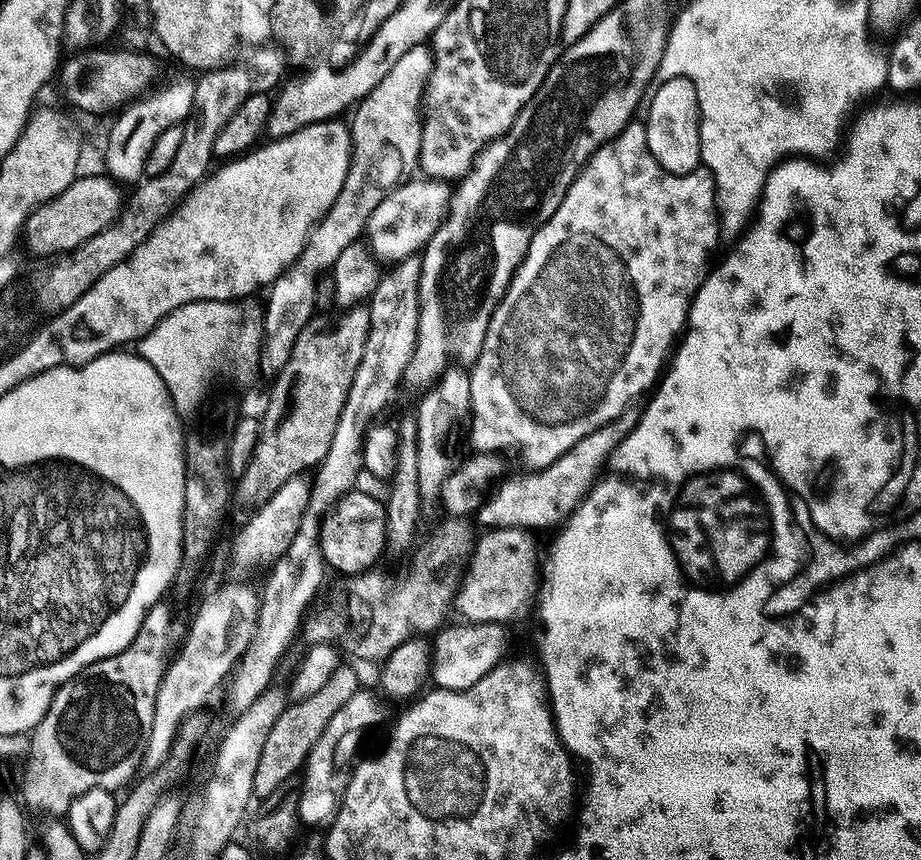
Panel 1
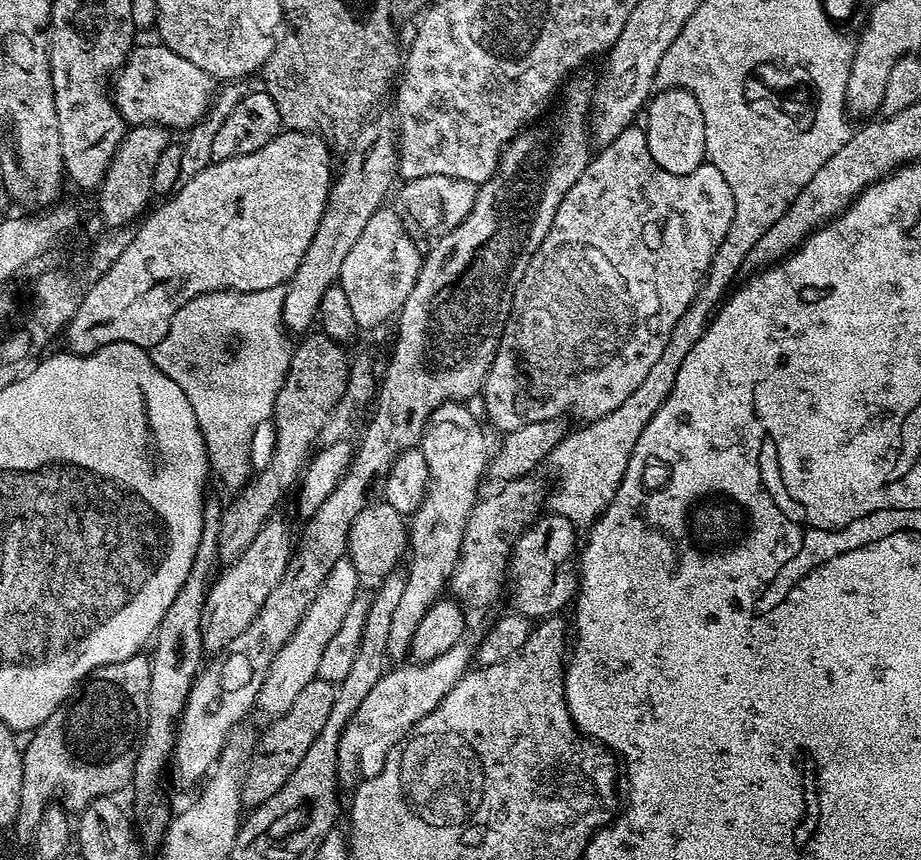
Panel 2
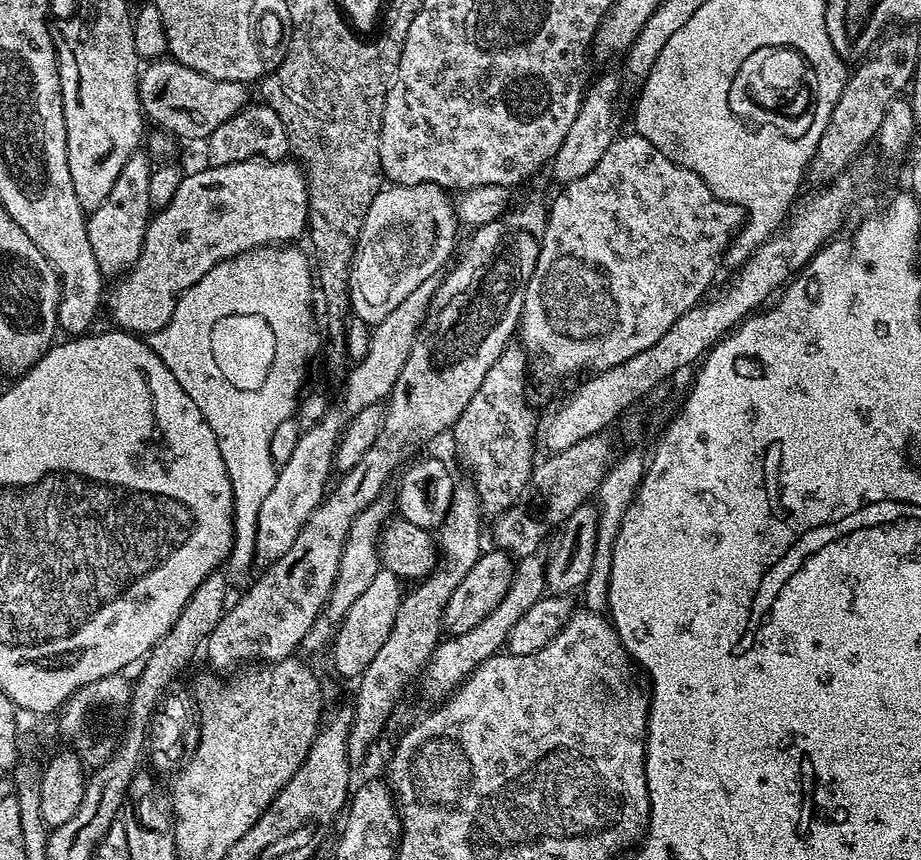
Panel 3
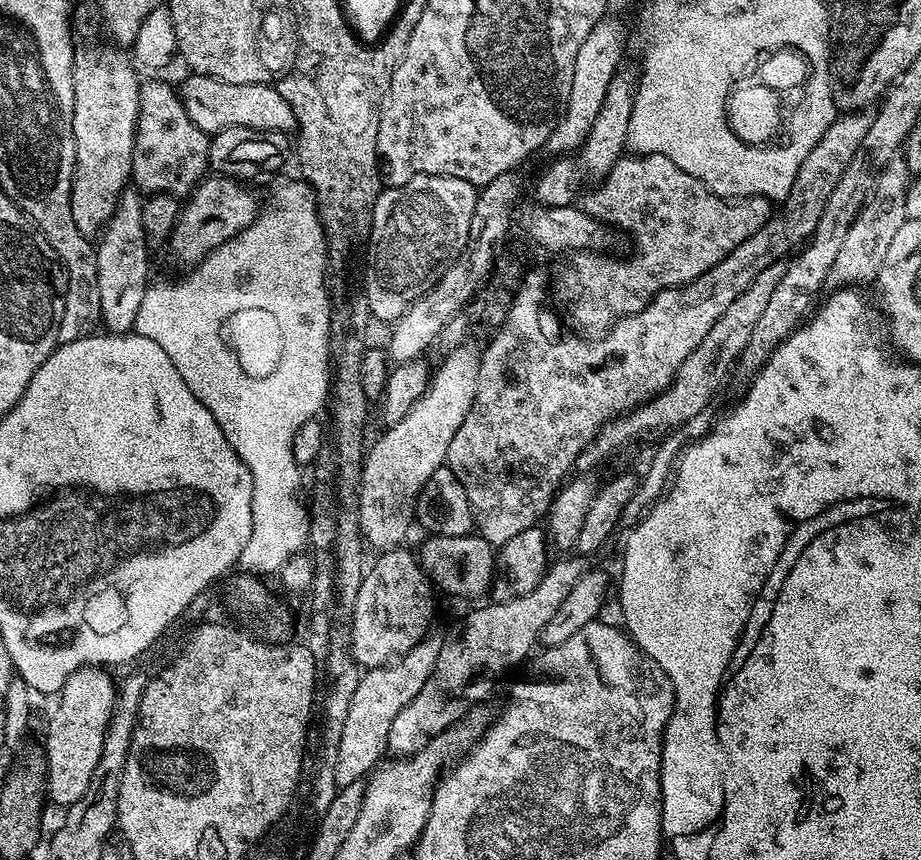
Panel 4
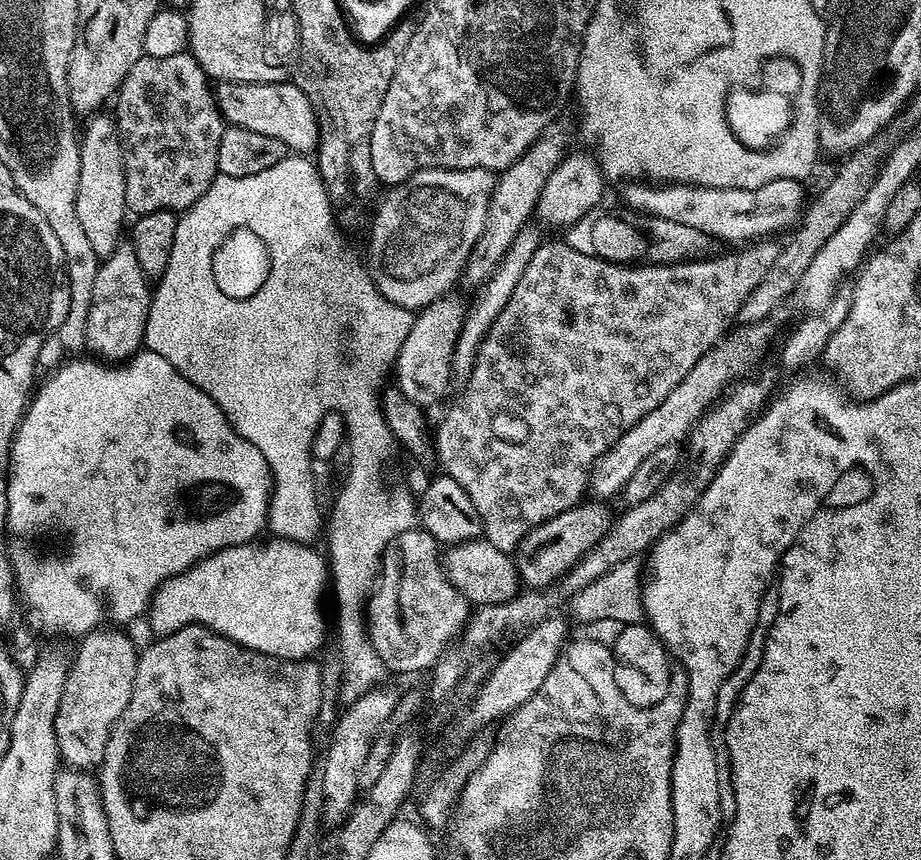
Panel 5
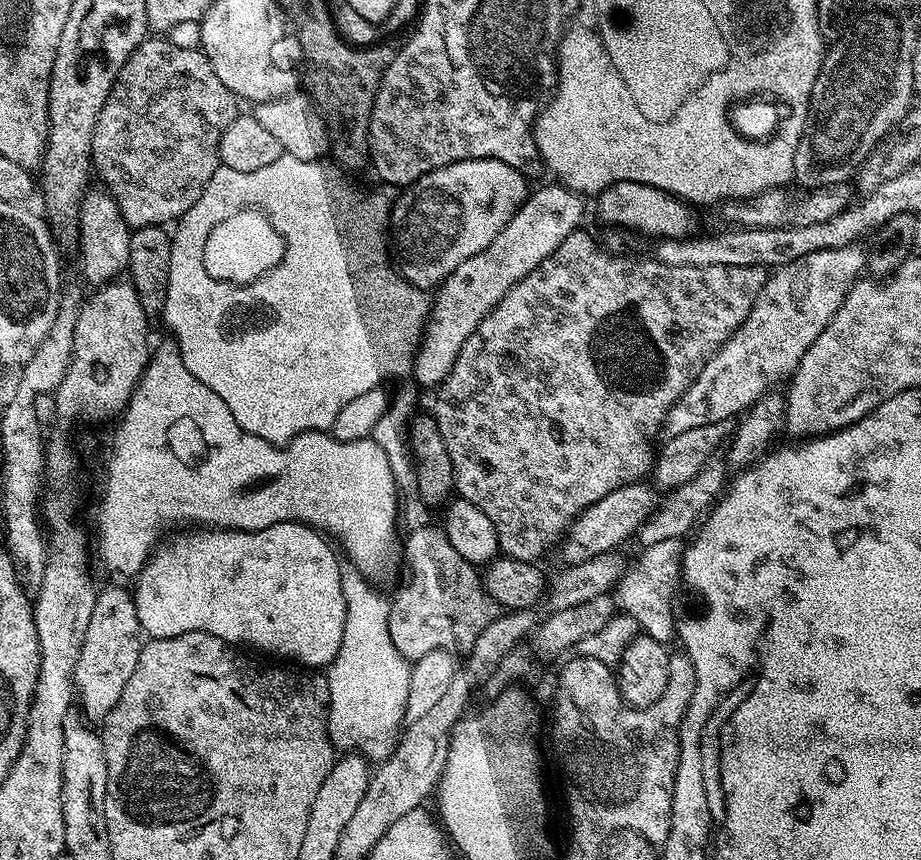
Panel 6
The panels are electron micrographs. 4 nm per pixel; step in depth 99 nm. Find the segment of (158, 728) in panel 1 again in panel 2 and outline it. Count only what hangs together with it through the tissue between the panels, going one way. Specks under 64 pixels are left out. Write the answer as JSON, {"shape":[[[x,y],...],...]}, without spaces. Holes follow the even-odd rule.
{"shape":[[[269,518],[258,530],[254,542],[246,546],[246,554],[238,558],[238,562],[227,565],[213,579],[209,589],[208,597],[204,603],[202,613],[202,644],[203,651],[208,654],[215,654],[230,643],[262,610],[262,602],[270,598],[270,590],[278,586],[282,574],[286,574],[288,564],[294,555],[294,540],[292,544],[292,532],[284,520]],[[224,572],[224,573],[223,573]]]}

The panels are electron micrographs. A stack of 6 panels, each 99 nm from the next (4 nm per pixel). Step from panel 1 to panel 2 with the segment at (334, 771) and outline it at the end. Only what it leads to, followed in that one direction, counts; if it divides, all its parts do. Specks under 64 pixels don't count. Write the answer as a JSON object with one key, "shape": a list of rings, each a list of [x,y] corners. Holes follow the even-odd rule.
{"shape":[[[461,642],[430,661],[408,662],[405,668],[389,667],[378,682],[374,682],[374,690],[362,698],[362,704],[354,710],[350,722],[342,730],[336,767],[339,783],[355,786],[362,780],[377,776],[392,747],[402,742],[415,724],[422,722],[426,714],[440,705],[442,698],[454,690],[456,683],[470,671],[473,664],[473,645]]]}

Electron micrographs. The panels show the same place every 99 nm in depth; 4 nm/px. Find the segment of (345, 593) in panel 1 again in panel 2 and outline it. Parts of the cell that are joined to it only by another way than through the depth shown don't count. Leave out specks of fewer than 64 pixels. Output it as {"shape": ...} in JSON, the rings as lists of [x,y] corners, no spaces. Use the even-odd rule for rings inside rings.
{"shape":[[[535,475],[520,476],[501,483],[493,496],[477,499],[464,529],[464,545],[460,560],[450,581],[453,597],[472,596],[476,604],[484,604],[500,588],[500,579],[509,571],[509,560],[516,540],[540,519],[546,508],[546,488]],[[485,499],[485,500],[484,500]],[[453,592],[453,593],[452,593]]]}

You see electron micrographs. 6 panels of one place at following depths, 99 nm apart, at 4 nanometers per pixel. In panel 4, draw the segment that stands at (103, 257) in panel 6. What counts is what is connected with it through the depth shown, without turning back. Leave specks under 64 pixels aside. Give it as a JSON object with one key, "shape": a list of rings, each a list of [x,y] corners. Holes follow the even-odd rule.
{"shape":[[[77,7],[74,12],[75,35],[79,37],[79,39],[81,36],[84,41],[82,41],[81,44],[79,41],[79,43],[75,45],[76,53],[74,54],[74,62],[72,63],[72,77],[74,78],[74,150],[76,151],[76,173],[72,176],[70,214],[74,214],[74,226],[78,226],[80,233],[86,237],[92,238],[103,229],[105,224],[107,224],[109,218],[114,214],[114,210],[120,204],[121,194],[125,192],[130,184],[130,177],[132,174],[132,155],[134,154],[134,138],[136,137],[136,119],[138,118],[138,110],[140,109],[140,85],[142,80],[141,77],[136,77],[137,69],[134,67],[133,61],[130,59],[127,51],[121,50],[116,46],[111,46],[106,42],[105,44],[99,44],[99,42],[95,40],[96,28],[98,32],[98,16],[91,7],[88,8]]]}

